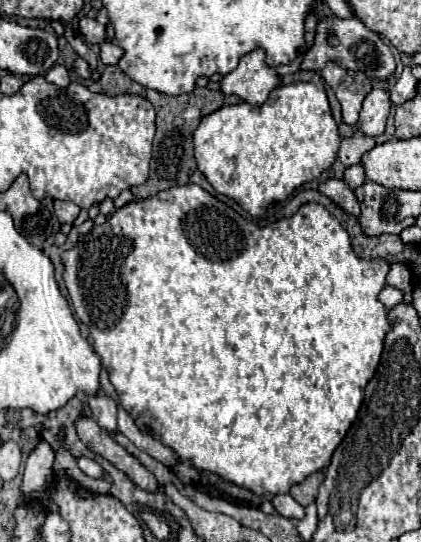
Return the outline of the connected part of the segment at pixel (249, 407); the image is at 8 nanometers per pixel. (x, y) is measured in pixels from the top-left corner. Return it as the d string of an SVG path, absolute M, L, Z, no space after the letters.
M189 183L159 191L151 199L135 201L117 209L103 225L93 227L91 233L81 237L73 249L65 251L61 259L65 263L65 285L75 313L89 327L95 353L109 371L109 379L119 395L121 407L137 421L141 431L171 447L181 461L189 461L195 469L211 471L237 487L253 491L255 495L289 493L289 489L303 483L307 475L329 467L333 451L359 413L365 385L375 375L381 359L389 321L387 309L377 295L387 285L391 265L385 259L359 259L351 247L349 233L323 205L307 203L291 219L287 217L259 229L199 185Z

